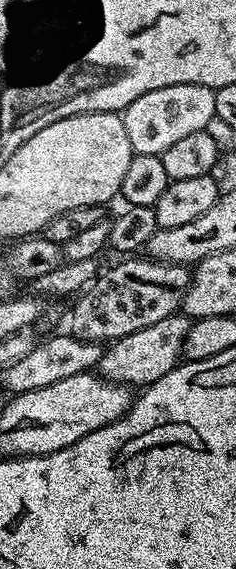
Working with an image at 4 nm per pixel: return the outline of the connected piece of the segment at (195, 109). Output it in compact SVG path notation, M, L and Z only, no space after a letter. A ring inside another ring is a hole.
M166 85L162 89L142 93L138 101L130 101L122 114L133 152L163 156L164 151L190 137L190 133L205 130L208 123L216 118L216 91L206 85Z

